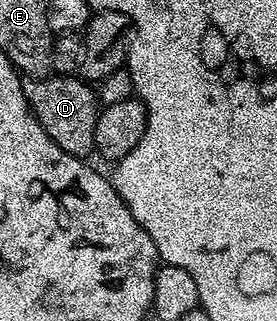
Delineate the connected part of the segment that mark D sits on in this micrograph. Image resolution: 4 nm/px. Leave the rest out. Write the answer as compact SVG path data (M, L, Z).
M50 74L48 77L26 75L21 80L27 105L33 116L43 125L47 137L67 153L78 157L89 157L95 148L95 121L99 110L96 90L77 75Z

